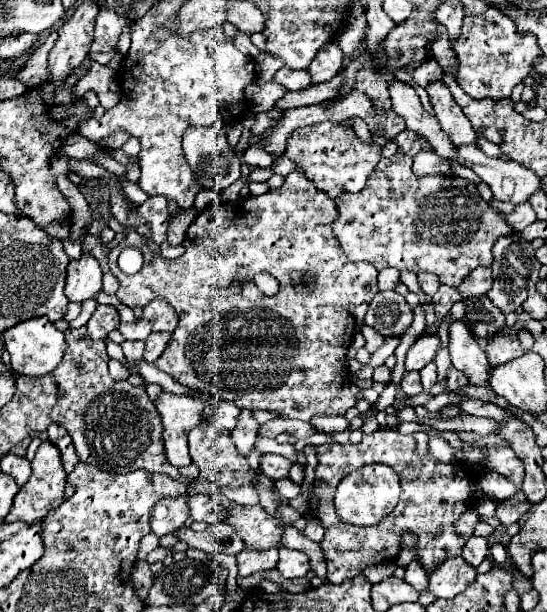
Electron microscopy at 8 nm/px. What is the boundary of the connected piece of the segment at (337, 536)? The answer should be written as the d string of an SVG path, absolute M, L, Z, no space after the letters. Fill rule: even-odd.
M385 428L377 430L371 436L363 436L361 442L354 445L350 442L341 446L337 442L329 442L317 448L319 464L315 470L315 486L311 494L311 512L317 520L321 520L325 528L325 536L321 540L321 550L327 560L327 580L339 584L345 578L355 578L363 574L367 566L379 564L381 560L393 560L401 548L401 534L415 532L419 536L419 544L415 548L415 556L421 560L427 572L433 572L435 566L451 556L459 556L465 540L455 532L453 522L459 514L473 506L477 498L481 498L481 490L475 488L475 478L469 468L451 466L433 460L431 456L417 456L415 454L415 440L413 436L403 436L397 430ZM387 464L391 466L401 478L401 500L395 510L377 526L361 528L349 526L341 522L335 514L333 496L339 480L365 465Z

